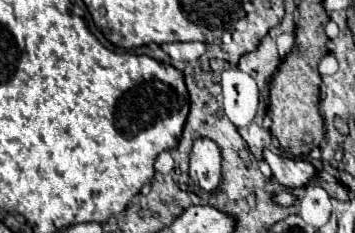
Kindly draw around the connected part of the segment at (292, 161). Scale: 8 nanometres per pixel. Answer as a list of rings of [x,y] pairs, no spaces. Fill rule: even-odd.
[[[263,150],[263,158],[271,166],[273,178],[285,188],[305,188],[317,176],[315,166],[307,160],[277,156],[271,150]]]

